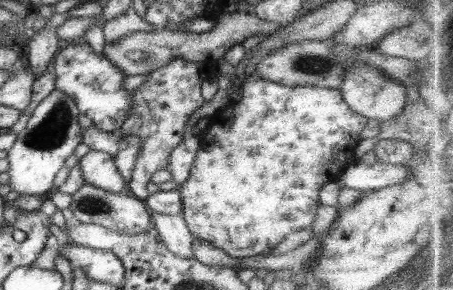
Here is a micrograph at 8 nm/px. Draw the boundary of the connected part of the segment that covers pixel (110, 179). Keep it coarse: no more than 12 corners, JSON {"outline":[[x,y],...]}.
{"outline":[[89,150],[79,158],[84,183],[121,193],[128,181],[113,156]]}

